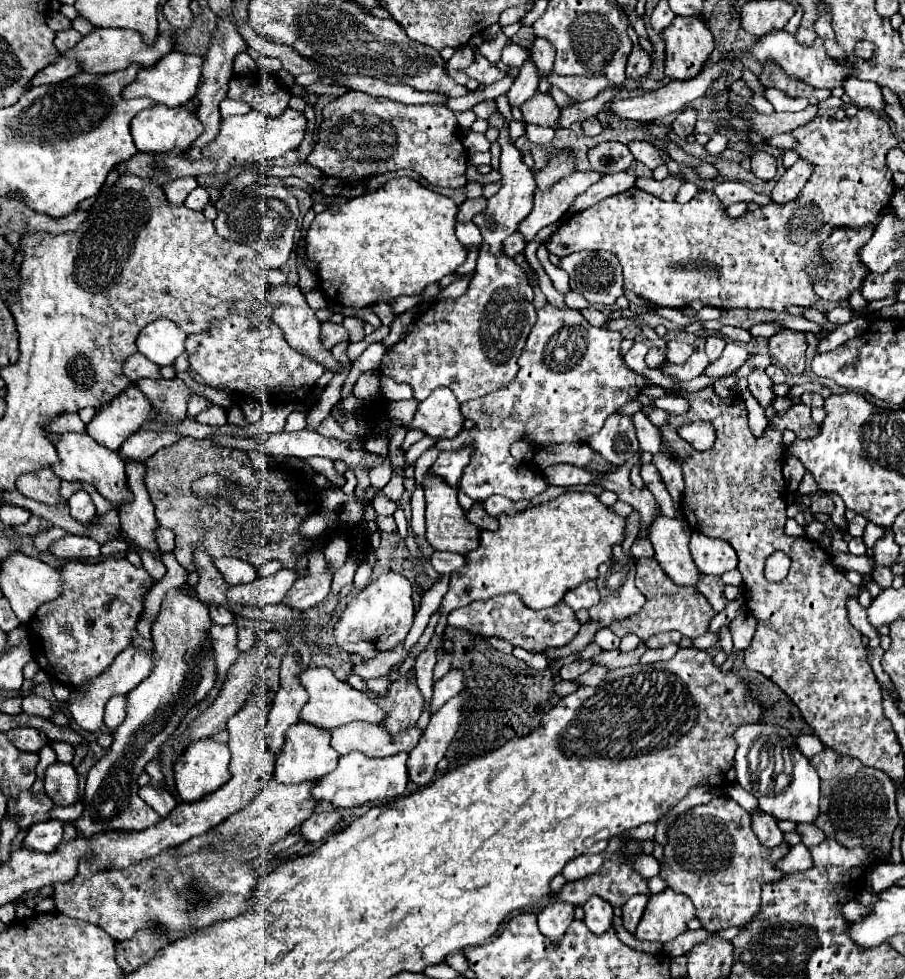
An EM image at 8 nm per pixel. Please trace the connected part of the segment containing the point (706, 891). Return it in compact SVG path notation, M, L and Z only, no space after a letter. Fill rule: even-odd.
M713 797L707 805L679 815L667 831L665 863L661 863L659 875L675 893L683 893L693 901L697 909L695 917L707 931L721 931L741 927L755 917L761 887L783 877L773 865L787 855L787 851L787 843L775 849L763 847L751 829L751 815L729 797Z

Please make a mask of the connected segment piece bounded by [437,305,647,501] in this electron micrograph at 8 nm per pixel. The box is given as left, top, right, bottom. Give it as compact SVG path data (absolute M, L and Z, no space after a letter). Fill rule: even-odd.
M547 305L545 309L537 311L537 321L529 333L529 339L525 343L523 355L519 357L519 373L517 379L495 393L489 393L487 397L469 401L461 405L461 411L465 419L473 419L473 429L463 429L461 435L453 439L439 439L439 449L453 449L461 447L463 443L473 443L475 453L471 455L471 463L463 469L461 481L457 485L459 491L469 495L475 501L483 501L491 495L503 495L511 501L523 499L523 491L533 491L533 497L541 495L547 489L547 481L543 475L533 469L529 463L515 461L509 453L509 447L513 441L527 441L531 445L551 445L551 443L585 443L591 435L595 435L609 413L615 413L623 403L631 401L635 395L639 395L641 387L645 385L645 377L641 373L631 371L625 361L619 357L619 345L623 337L615 331L605 331L599 327L591 327L579 311L575 309L555 309Z

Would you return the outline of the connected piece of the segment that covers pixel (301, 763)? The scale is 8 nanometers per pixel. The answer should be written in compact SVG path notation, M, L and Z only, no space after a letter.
M299 721L291 725L285 733L285 745L281 747L279 757L275 759L275 779L279 783L303 783L321 779L329 771L335 769L339 759L339 753L331 747L329 731L317 729L315 725L305 725L305 721Z

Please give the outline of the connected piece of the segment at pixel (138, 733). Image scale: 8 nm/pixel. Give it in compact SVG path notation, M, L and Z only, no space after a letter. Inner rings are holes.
M171 589L161 607L157 621L153 623L155 663L151 675L127 693L127 717L113 733L113 743L107 755L103 755L89 771L83 795L83 815L73 821L81 837L117 829L139 831L161 821L161 817L137 797L137 779L145 771L145 763L159 753L159 747L175 733L189 709L203 701L215 685L215 663L207 655L211 649L211 641L207 637L211 627L207 603L201 603L197 597L189 597L183 589Z

